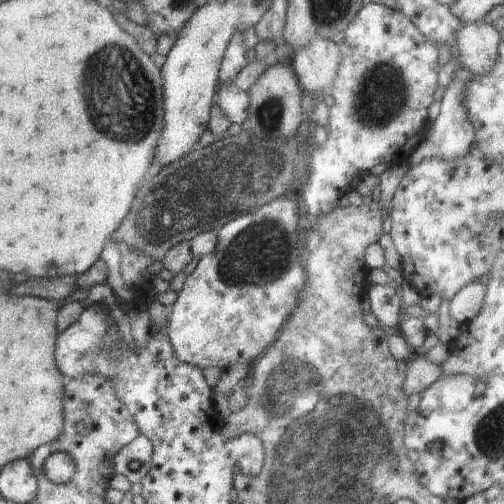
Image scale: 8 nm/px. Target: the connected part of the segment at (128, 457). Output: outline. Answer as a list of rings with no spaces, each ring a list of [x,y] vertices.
[[[142,434],[136,436],[116,454],[114,474],[126,476],[131,484],[142,482],[150,470],[152,453],[153,444],[150,439]]]

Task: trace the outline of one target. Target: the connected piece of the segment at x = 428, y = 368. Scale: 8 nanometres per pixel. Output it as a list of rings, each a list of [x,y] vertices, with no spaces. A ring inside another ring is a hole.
[[[416,353],[416,358],[407,361],[406,380],[403,391],[409,397],[412,394],[424,392],[428,386],[432,386],[442,375],[440,365],[432,364],[425,355]]]

